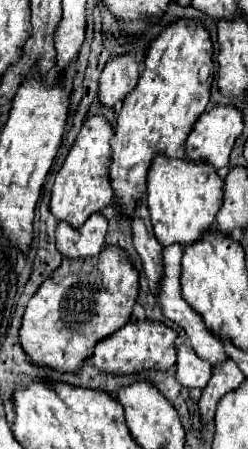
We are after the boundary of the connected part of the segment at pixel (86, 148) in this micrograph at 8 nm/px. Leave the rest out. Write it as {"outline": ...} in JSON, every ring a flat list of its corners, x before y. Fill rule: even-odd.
{"outline":[[90,117,84,121,84,127,80,131,80,135,76,137,72,149,68,151,64,165,60,167,60,171,56,173,54,185,52,185,52,199,50,199,50,211,58,221,66,221,72,227,82,227,84,221,92,215,98,213,102,207,112,203,112,189,110,189,110,177,108,177,108,167,110,167,110,155,112,155,112,147,110,147,110,139,114,135,114,129,110,127,106,117]]}

